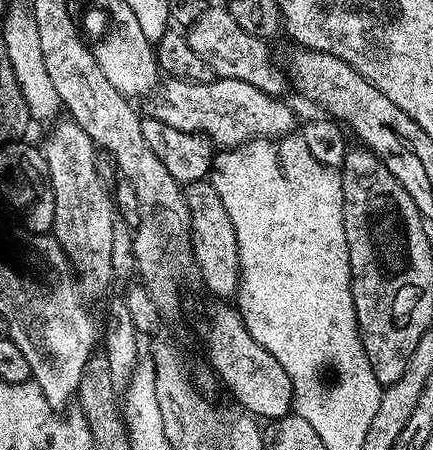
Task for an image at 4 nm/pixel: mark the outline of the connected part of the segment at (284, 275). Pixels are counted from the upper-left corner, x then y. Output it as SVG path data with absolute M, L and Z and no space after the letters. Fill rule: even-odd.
M293 133L279 137L261 137L250 143L243 143L240 147L220 149L212 156L210 182L218 197L222 197L222 205L226 205L226 213L230 213L230 225L234 225L234 233L238 239L238 257L240 258L240 286L238 288L238 310L244 319L245 327L251 337L265 347L282 365L292 382L292 406L295 414L306 417L310 423L342 423L346 413L352 409L358 413L364 401L372 401L372 379L374 373L368 369L366 349L360 340L360 330L356 324L356 310L352 300L352 278L350 277L350 253L346 245L346 229L344 228L344 198L342 197L342 181L340 172L335 167L327 167L310 154L306 149L303 134ZM329 363L336 374L336 383L329 387L324 385L320 370Z

